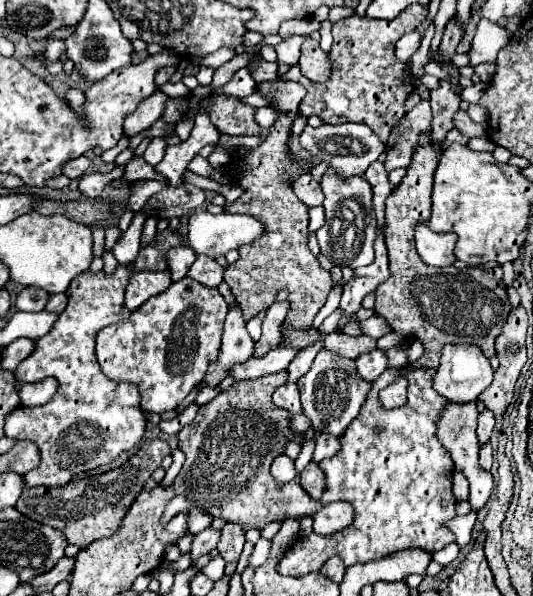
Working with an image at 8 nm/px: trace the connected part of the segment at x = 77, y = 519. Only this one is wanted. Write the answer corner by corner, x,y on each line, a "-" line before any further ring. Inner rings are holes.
162,439
148,441
140,447
140,451
126,465
122,465
114,471
86,477
80,481
70,481
68,485
56,487
56,489
26,487
20,501
16,503
16,509
38,523
60,529
66,535
68,543
84,549
90,543
94,543
96,539
110,537
116,533
116,529
118,529
122,517
126,515
126,511
130,509
132,501
144,489
146,479
154,473
154,469
162,463
162,459
166,455
170,455
170,451
172,451
170,445

